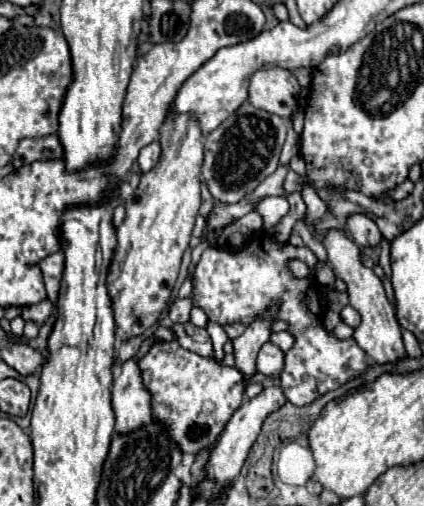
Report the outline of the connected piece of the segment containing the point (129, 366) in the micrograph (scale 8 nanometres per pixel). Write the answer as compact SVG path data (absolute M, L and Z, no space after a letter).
M135 358L121 366L121 372L113 380L113 412L115 432L129 434L149 424L151 418L151 396L141 382L141 372Z

